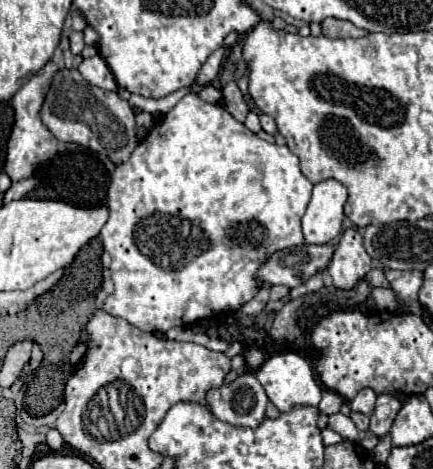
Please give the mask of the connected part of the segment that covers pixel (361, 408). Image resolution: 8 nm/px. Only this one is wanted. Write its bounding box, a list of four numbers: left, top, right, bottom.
[350,389,376,415]

